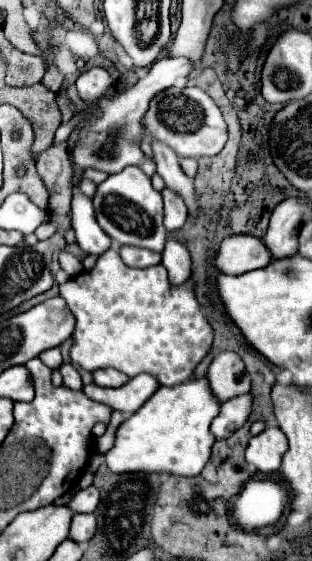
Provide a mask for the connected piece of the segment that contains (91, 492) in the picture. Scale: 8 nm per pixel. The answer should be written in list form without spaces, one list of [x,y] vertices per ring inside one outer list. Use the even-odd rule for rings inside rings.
[[[88,486],[86,490],[80,490],[70,502],[68,506],[74,512],[94,512],[96,504],[100,504],[100,492],[96,486]]]

